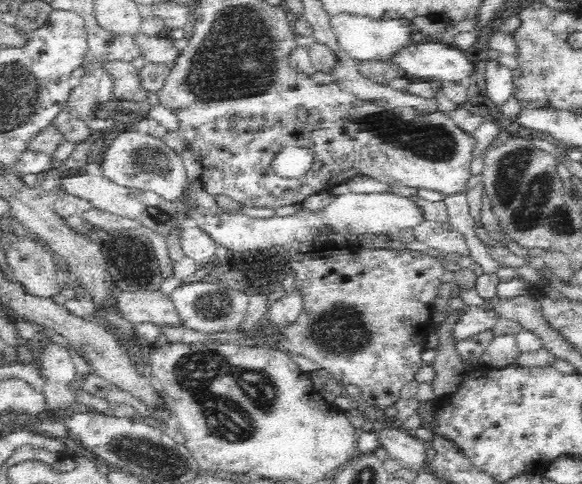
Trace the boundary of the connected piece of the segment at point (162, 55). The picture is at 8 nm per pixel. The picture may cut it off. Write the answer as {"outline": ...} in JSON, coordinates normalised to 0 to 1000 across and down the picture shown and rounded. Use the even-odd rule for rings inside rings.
{"outline":[[[289,64],[265,74],[237,72],[232,76],[232,91],[249,130],[282,136],[290,147],[301,140],[313,107],[301,95],[301,81],[290,74]]]}

